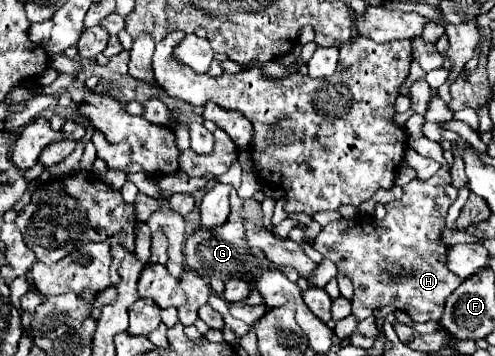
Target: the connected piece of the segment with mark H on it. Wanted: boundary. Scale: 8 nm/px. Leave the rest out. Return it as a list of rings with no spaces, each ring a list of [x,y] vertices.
[[[443,162],[443,166],[429,178],[429,180],[411,180],[403,186],[403,198],[391,200],[387,208],[387,216],[383,222],[377,220],[357,220],[357,218],[345,218],[329,222],[317,238],[313,240],[313,248],[319,250],[327,260],[337,264],[337,270],[353,280],[355,286],[355,298],[353,298],[353,316],[357,320],[365,320],[375,308],[383,308],[387,304],[407,312],[417,322],[427,320],[439,320],[443,314],[443,304],[447,296],[461,284],[457,276],[453,276],[445,266],[447,246],[441,244],[439,236],[445,226],[445,216],[449,206],[455,202],[457,190],[449,182],[449,166]]]

